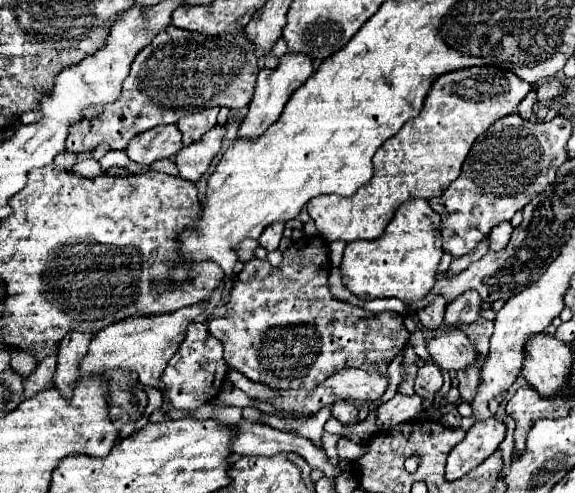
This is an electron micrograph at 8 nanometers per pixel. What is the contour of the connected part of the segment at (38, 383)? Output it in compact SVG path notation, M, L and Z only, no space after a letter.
M57 354L47 356L43 362L39 362L39 366L35 368L35 374L25 380L25 398L33 398L35 392L53 386L55 360L57 360Z

